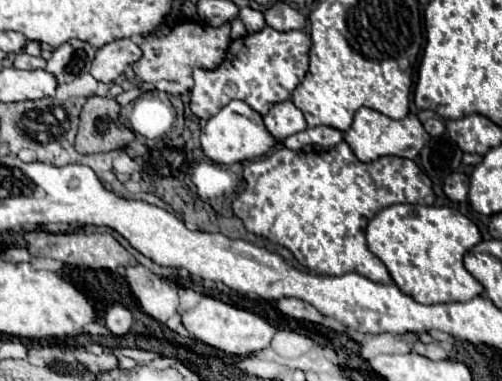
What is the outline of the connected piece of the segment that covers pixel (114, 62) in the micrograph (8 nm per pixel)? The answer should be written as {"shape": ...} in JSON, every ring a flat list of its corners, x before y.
{"shape":[[121,38,117,42,109,42,109,46,97,50,97,56,91,66,91,76,99,82,111,84,119,76,123,76,123,72,129,66,133,66,139,58,141,58,141,48,133,40]]}

